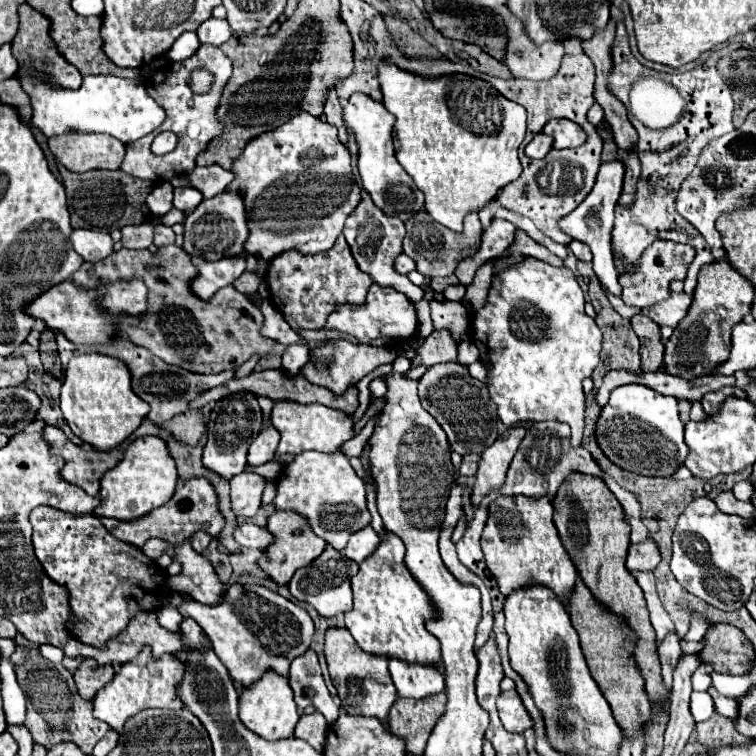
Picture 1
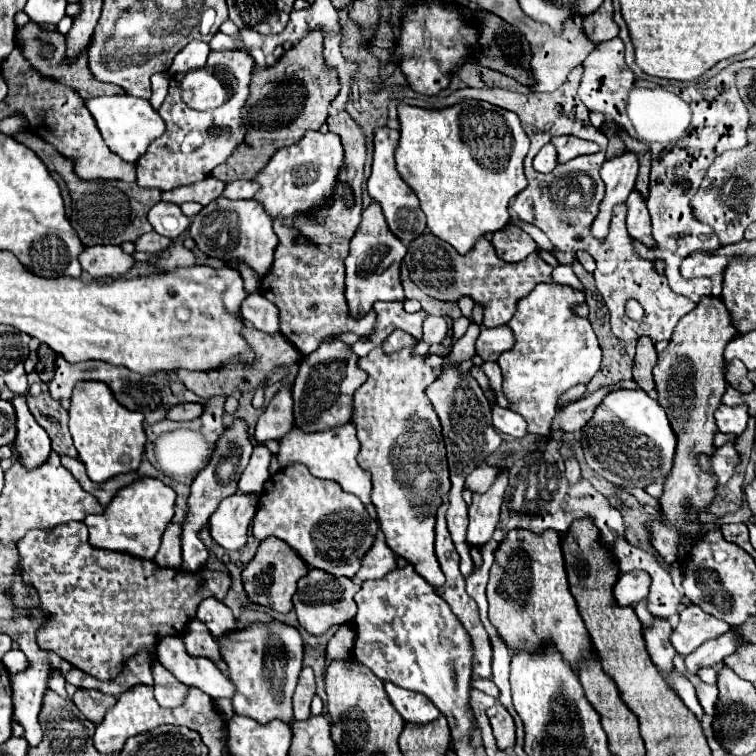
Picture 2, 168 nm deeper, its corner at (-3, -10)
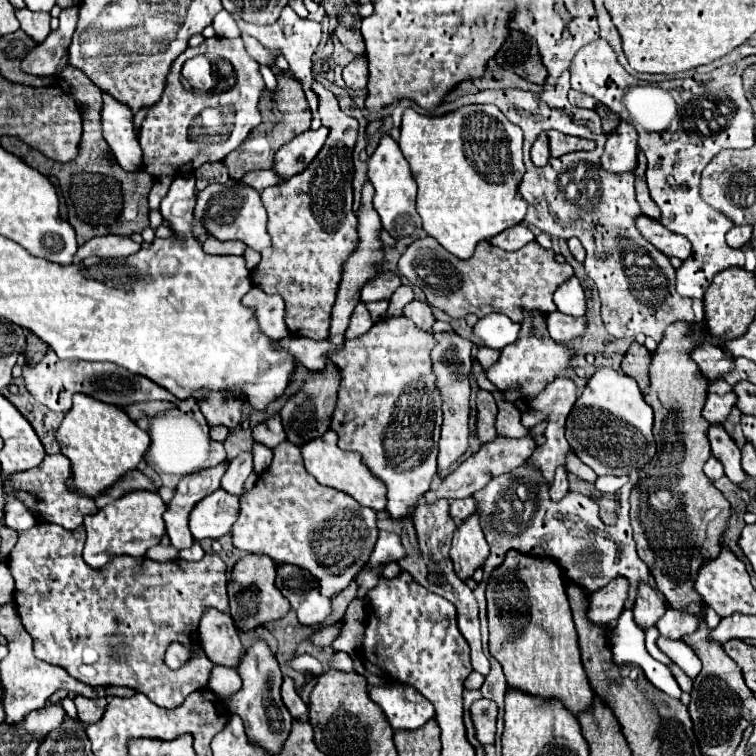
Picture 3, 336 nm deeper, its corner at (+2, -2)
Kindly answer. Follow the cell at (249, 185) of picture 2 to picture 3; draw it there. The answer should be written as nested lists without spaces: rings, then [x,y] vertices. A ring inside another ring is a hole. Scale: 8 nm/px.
[[[262,169],[262,171],[250,171],[250,173],[246,173],[240,181],[246,183],[246,185],[250,185],[250,187],[254,187],[256,191],[260,191],[260,189],[276,185],[278,177],[276,177],[276,173],[272,169]]]

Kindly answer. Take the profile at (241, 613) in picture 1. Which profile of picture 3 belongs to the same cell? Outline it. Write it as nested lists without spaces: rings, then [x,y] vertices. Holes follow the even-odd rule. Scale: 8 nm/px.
[[[256,639],[244,651],[236,671],[242,677],[242,689],[226,699],[226,707],[230,713],[236,713],[242,717],[246,735],[250,737],[252,743],[258,743],[258,745],[266,747],[272,755],[276,755],[282,749],[282,743],[286,741],[286,737],[290,733],[290,723],[292,723],[292,715],[280,697],[280,687],[282,687],[282,679],[284,679],[280,663],[278,663],[276,655],[272,653],[270,645],[264,639]]]

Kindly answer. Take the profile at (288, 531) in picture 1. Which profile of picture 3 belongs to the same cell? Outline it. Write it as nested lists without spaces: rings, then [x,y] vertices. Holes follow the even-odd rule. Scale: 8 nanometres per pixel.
[[[250,553],[234,565],[232,579],[228,585],[228,597],[230,597],[230,615],[238,629],[248,631],[258,625],[270,625],[290,611],[288,599],[276,587],[276,577],[278,577],[278,563],[262,553]]]

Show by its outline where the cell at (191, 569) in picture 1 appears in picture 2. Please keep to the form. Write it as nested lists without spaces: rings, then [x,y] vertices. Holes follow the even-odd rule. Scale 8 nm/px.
[[[213,597],[205,599],[199,609],[197,609],[197,619],[201,623],[207,625],[209,633],[215,637],[215,639],[221,639],[223,635],[231,633],[231,629],[237,629],[237,623],[235,623],[235,617],[231,613],[231,609],[221,603],[221,601],[215,601]]]

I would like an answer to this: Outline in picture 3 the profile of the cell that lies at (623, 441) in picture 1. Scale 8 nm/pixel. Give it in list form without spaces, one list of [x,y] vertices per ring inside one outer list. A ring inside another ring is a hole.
[[[598,369],[578,397],[568,423],[566,439],[572,451],[598,475],[628,475],[642,469],[656,455],[654,441],[654,411],[644,401],[638,383],[614,369]]]

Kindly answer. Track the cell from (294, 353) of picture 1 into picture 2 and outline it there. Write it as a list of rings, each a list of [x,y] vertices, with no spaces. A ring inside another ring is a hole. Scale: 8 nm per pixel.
[[[283,387],[275,399],[267,405],[263,415],[259,417],[255,439],[259,443],[265,443],[269,439],[281,441],[289,431],[293,429],[293,399],[291,399],[291,387]]]

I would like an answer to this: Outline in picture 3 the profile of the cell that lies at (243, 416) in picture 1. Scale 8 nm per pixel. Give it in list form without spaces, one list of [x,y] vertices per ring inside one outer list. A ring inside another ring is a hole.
[[[222,461],[216,467],[210,467],[210,469],[204,469],[198,473],[190,473],[178,483],[176,495],[164,513],[166,531],[176,549],[192,547],[194,537],[188,527],[188,515],[200,499],[208,497],[210,493],[214,493],[220,487],[220,479],[226,473],[228,465],[230,465],[230,461]]]

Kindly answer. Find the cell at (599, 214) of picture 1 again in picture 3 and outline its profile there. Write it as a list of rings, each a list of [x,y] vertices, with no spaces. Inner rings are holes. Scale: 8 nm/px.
[[[620,123],[616,131],[608,135],[606,149],[600,157],[600,165],[608,173],[630,173],[636,169],[638,135],[628,123]]]

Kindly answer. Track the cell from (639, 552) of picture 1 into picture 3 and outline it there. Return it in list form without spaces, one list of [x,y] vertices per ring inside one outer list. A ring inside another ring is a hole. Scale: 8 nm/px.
[[[624,577],[612,579],[606,587],[598,589],[596,593],[590,595],[588,617],[594,619],[594,623],[598,623],[598,625],[612,627],[624,609],[624,603],[628,599],[628,589],[630,589],[628,579],[624,579]]]

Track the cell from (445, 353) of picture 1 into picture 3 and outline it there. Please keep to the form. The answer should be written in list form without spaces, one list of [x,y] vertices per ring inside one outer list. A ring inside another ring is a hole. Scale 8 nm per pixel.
[[[478,391],[478,399],[476,399],[476,409],[478,409],[478,429],[476,435],[486,443],[490,439],[496,437],[494,431],[494,421],[496,421],[496,401],[492,397],[492,393],[488,391]]]

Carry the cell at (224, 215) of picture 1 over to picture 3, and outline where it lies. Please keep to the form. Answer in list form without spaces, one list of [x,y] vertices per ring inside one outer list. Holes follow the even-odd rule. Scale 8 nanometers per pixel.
[[[228,179],[222,185],[208,185],[204,191],[198,193],[194,219],[196,219],[196,211],[202,213],[200,221],[206,227],[206,231],[220,241],[222,239],[240,239],[242,243],[246,243],[248,247],[252,247],[256,251],[262,251],[262,249],[270,247],[270,243],[272,243],[272,237],[266,231],[266,209],[260,201],[260,193],[244,183]]]

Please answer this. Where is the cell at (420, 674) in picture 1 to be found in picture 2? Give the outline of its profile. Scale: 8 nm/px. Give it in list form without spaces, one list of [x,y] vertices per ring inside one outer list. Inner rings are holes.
[[[385,683],[385,691],[393,707],[399,711],[399,715],[407,723],[425,725],[425,723],[435,721],[441,715],[439,709],[429,699],[425,699],[425,695],[395,687],[393,683]]]

